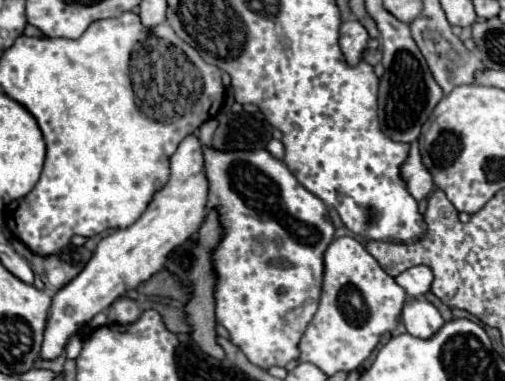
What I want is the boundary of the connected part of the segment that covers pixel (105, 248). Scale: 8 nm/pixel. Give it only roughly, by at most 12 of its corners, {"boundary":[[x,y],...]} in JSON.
{"boundary":[[203,145],[53,297],[41,357],[155,275],[207,215]]}

